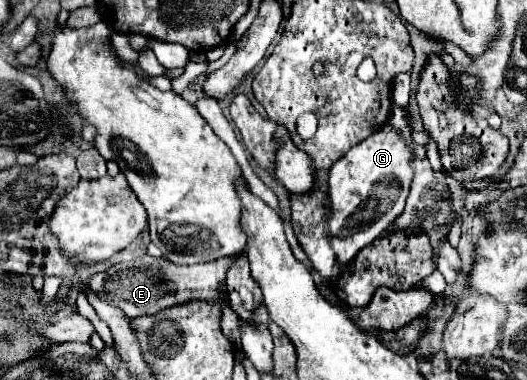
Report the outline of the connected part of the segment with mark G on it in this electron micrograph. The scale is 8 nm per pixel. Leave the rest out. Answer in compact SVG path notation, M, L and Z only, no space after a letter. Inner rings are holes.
M393 125L375 131L371 137L349 149L329 173L329 235L331 245L341 263L349 263L359 249L373 243L403 211L409 187L415 175L411 161L415 159L413 149L405 143Z

